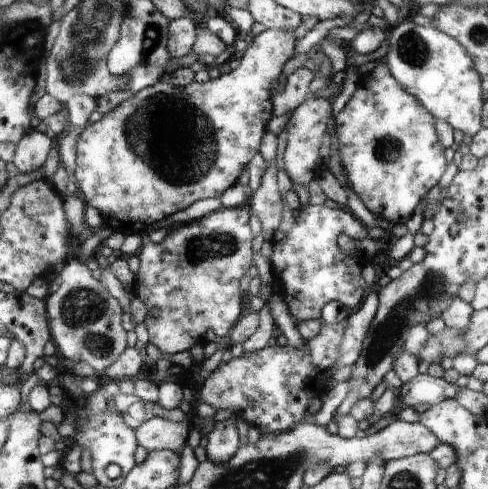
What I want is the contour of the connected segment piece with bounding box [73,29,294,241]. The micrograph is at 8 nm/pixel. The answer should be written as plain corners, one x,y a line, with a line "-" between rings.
266,29
264,32
255,36
252,45
246,51
240,54
240,65
238,68
231,70
229,74
221,74
215,80
208,79
206,82
191,82
185,87
174,86
168,82
166,78
156,82
155,85
143,88
138,94
134,94
132,98
128,98
122,105
118,106
112,112
107,112
95,123
88,124
82,133
78,136
76,142
76,171
73,180
76,182
78,194
86,205
95,208
102,214
106,220
106,225
112,226
116,231
121,231
124,235
128,234
144,234
145,241
149,239
149,232
152,227
163,218
168,218
170,214
188,208
190,204
202,200
202,198
216,198
220,196
224,190
228,190
234,186
236,178
240,176
240,172
244,170
246,162
258,154
258,146
261,144
264,132
266,132
266,124
272,118
272,100
270,100
270,84
280,76
282,66
288,62
288,58
292,58
292,48
294,48
294,38
292,38
294,30
276,30

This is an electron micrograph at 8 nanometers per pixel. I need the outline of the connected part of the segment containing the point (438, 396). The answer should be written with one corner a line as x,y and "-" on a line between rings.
418,373
410,382
398,390
401,407
428,406
446,399
455,399
460,394
460,387
448,384
443,378
434,378
428,373

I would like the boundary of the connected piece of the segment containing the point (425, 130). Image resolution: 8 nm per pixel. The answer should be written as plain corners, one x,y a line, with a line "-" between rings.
387,61
380,62
368,76
359,78
352,98
336,116
340,158
346,171
347,188
352,188
362,204
392,224
406,224
422,196
440,180
446,170
444,146
435,130
435,117
415,96
408,94
390,72

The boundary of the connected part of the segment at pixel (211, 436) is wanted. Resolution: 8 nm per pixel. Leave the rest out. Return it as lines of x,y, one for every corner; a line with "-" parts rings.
230,410
220,414
214,421
214,428
207,434
207,460
216,464
228,462
239,447
239,436
236,423
230,422
234,416

